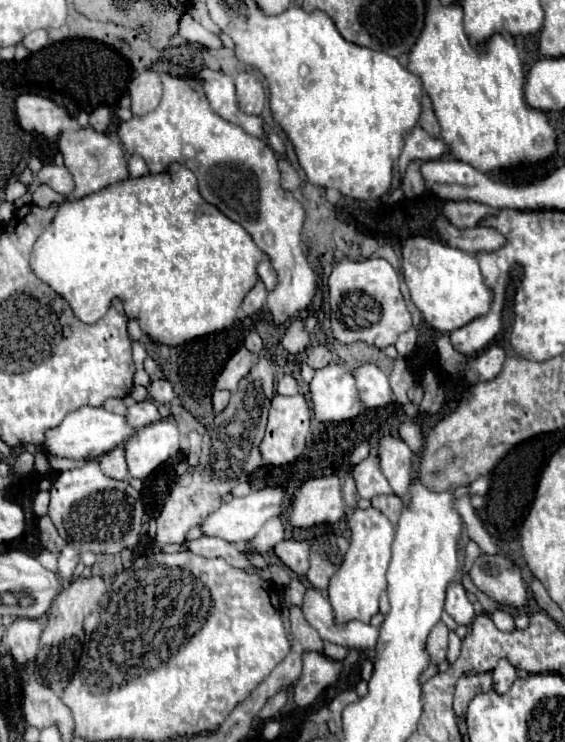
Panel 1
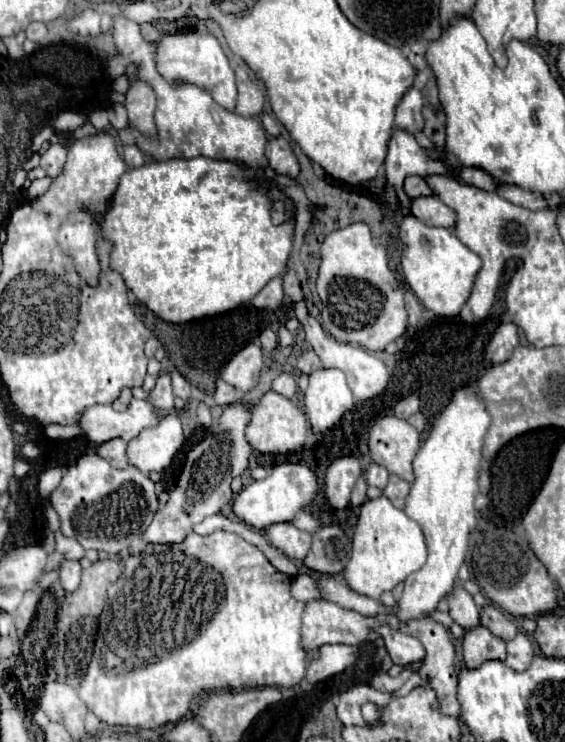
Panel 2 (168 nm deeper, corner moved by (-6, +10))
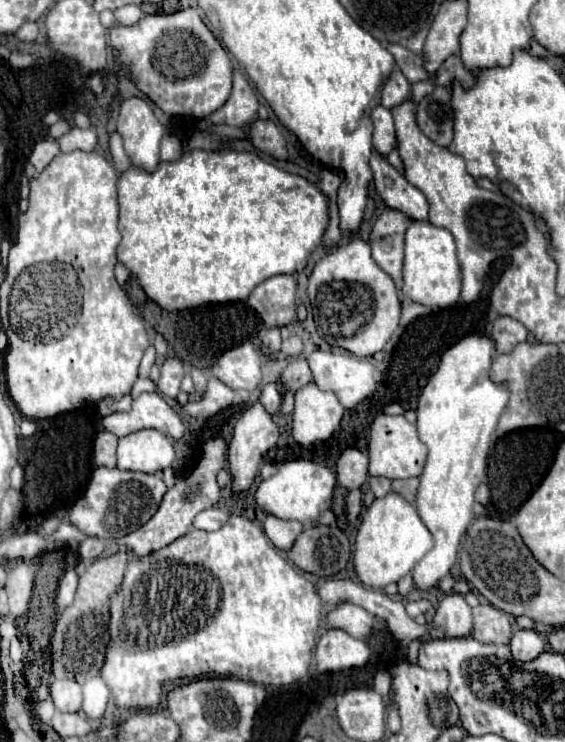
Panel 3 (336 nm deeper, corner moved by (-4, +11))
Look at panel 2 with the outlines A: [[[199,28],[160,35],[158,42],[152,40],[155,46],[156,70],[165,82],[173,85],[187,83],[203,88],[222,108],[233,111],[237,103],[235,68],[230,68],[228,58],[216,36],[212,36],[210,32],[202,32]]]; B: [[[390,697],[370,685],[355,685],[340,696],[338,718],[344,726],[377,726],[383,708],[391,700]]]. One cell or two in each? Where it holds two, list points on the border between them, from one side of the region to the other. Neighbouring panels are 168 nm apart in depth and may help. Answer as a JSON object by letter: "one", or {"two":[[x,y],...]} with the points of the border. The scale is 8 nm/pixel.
{"A":"one","B":{"two":[[381,712],[370,702],[366,702],[362,706],[360,711],[368,726]]}}

